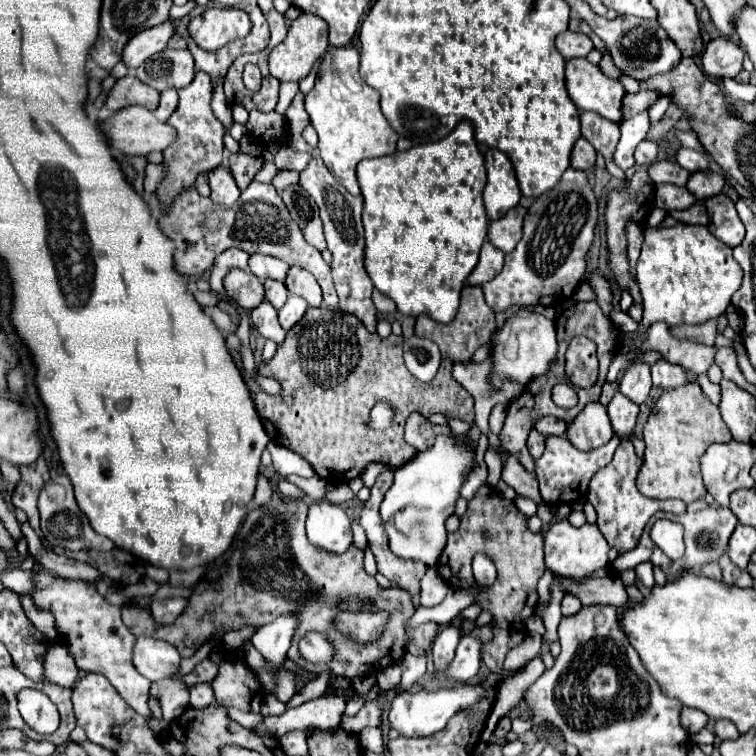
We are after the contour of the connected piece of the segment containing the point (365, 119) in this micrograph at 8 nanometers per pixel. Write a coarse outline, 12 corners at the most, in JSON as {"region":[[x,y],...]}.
{"region":[[349,44],[326,52],[306,111],[324,165],[360,195],[358,161],[398,135]]}

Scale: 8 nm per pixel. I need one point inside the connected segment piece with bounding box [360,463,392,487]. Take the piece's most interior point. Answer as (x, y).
(372, 471)

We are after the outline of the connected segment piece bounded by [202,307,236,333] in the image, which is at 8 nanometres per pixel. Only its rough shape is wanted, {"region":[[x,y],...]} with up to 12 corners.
{"region":[[202,307],[222,333],[236,333],[228,313],[218,307]]}

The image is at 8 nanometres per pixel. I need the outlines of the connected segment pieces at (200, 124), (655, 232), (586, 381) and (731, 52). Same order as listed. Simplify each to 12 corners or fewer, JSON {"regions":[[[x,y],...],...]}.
{"regions":[[[196,71],[178,89],[168,123],[178,131],[164,149],[162,209],[198,175],[222,163],[224,127],[212,79]],[[668,215],[644,231],[637,331],[720,317],[732,249]],[[572,339],[566,377],[576,387],[592,387],[598,377],[596,343]],[[718,37],[702,53],[702,71],[714,79],[734,79],[744,51]]]}

